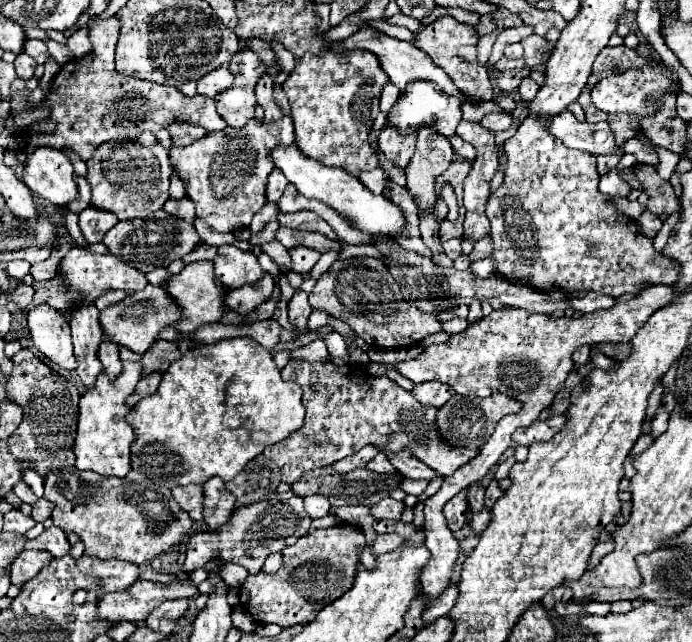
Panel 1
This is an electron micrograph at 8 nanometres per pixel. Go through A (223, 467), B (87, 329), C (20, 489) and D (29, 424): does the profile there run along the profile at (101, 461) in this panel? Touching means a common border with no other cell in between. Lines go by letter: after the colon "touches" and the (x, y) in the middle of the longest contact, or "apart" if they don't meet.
A: touches (133, 436)
B: touches (95, 379)
C: apart
D: touches (76, 431)

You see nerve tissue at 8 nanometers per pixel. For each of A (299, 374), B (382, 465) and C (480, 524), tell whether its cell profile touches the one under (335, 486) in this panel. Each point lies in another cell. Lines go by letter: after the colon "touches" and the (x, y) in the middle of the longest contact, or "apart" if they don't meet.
A: touches (309, 470)
B: touches (379, 472)
C: apart

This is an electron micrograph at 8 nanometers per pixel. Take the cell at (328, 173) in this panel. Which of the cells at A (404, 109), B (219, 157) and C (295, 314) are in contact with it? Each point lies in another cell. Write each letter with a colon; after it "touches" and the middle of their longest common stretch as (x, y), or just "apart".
A: apart
B: touches (276, 147)
C: apart

